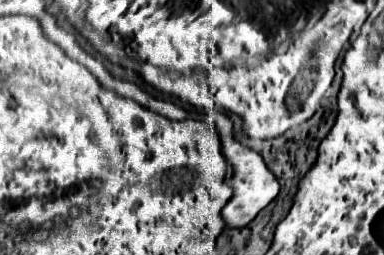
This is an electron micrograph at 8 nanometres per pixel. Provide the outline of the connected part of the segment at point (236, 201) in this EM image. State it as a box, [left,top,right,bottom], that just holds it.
[215,112,279,228]

